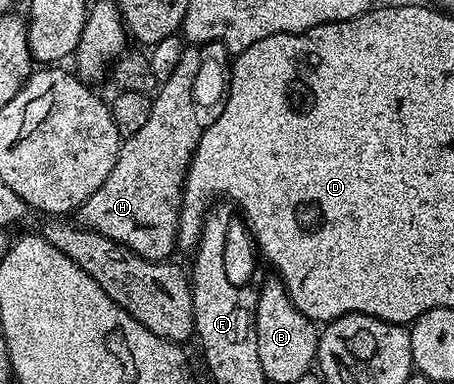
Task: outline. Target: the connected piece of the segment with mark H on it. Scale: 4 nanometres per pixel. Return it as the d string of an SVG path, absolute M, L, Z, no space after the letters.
M187 46L170 78L159 84L145 126L121 142L119 157L105 183L76 211L79 224L114 239L151 261L169 260L176 251L184 181L203 133L193 97L201 63L197 46Z

